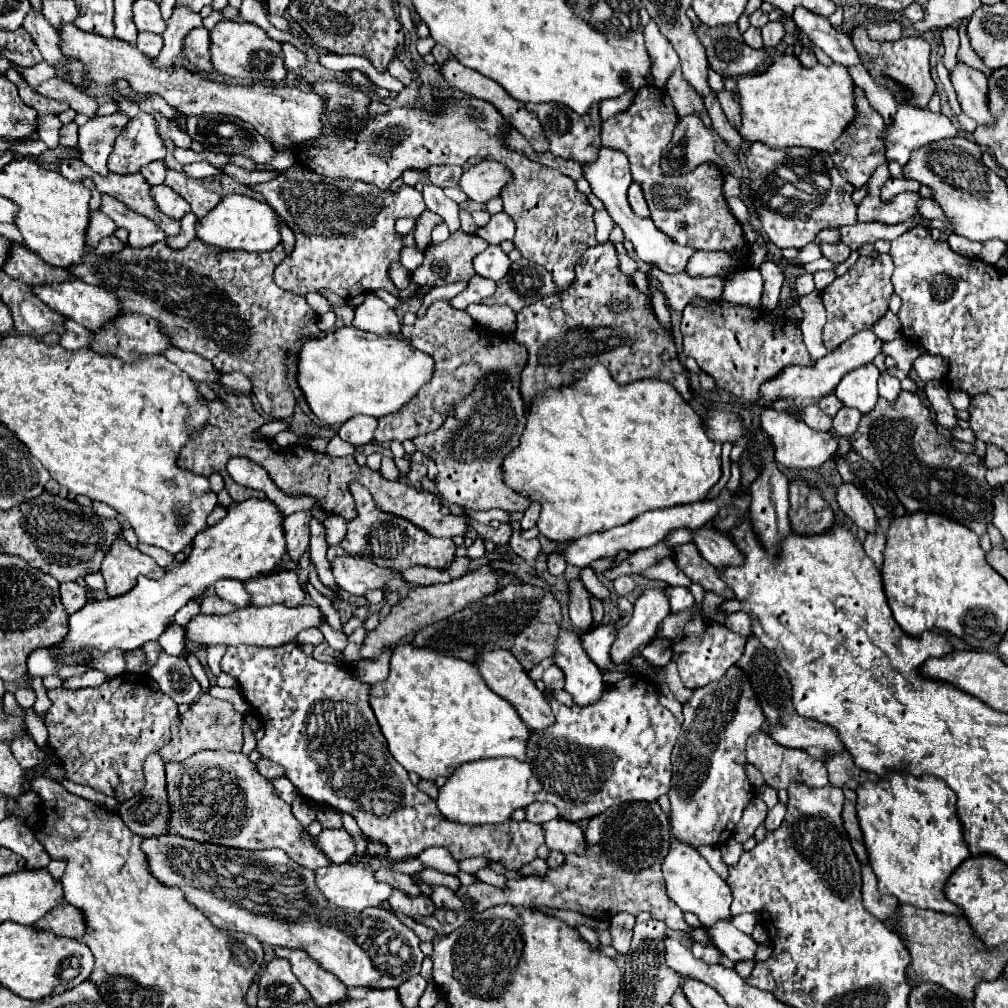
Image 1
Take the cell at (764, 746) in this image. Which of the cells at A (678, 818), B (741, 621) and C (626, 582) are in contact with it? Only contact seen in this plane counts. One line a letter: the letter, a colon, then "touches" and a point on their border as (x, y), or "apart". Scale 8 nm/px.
A: touches (745, 746)
B: apart
C: apart

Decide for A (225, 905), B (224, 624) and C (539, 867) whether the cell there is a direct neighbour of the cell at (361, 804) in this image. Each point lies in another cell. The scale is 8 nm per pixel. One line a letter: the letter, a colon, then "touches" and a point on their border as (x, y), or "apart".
A: apart
B: touches (261, 646)
C: touches (528, 862)

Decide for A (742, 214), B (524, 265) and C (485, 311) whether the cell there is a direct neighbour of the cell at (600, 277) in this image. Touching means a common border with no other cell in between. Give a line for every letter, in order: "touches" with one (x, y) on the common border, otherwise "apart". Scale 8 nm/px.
A: apart
B: touches (539, 299)
C: touches (516, 324)

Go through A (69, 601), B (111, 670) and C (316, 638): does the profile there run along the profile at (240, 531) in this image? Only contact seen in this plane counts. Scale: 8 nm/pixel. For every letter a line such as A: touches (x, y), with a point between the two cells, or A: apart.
A: touches (80, 608)
B: touches (106, 651)
C: apart

